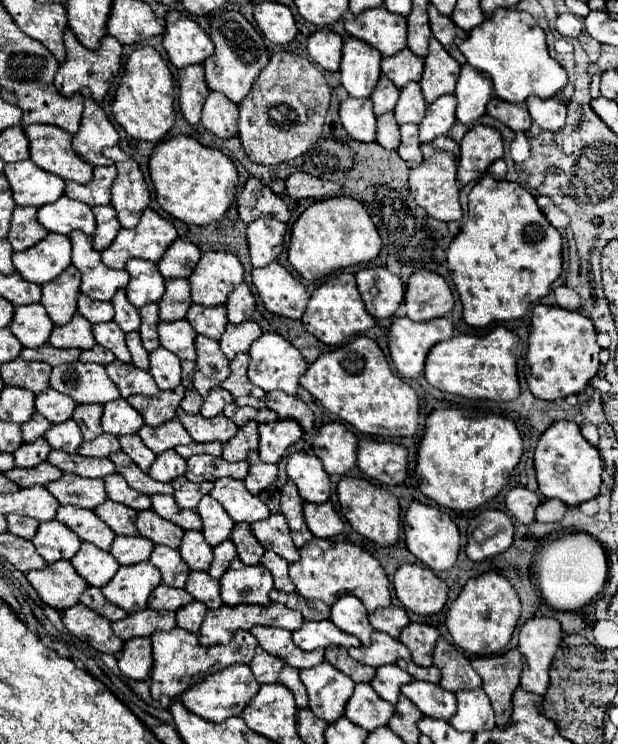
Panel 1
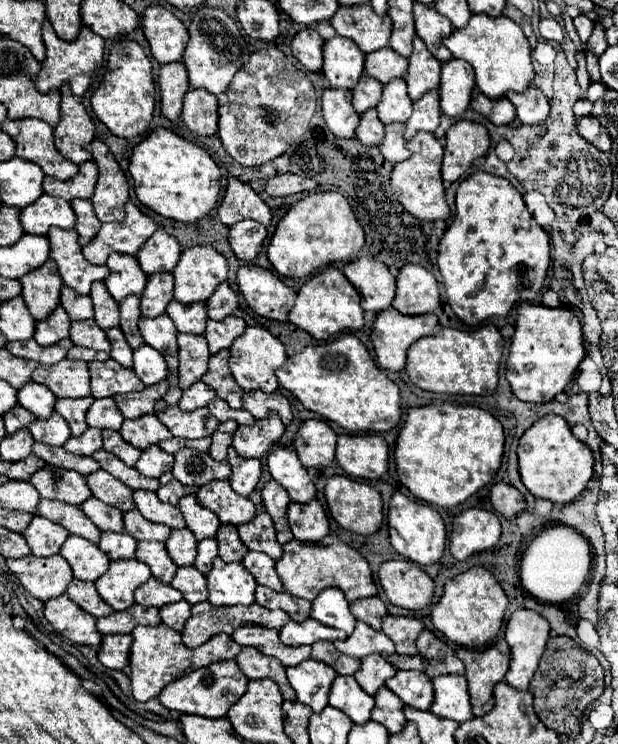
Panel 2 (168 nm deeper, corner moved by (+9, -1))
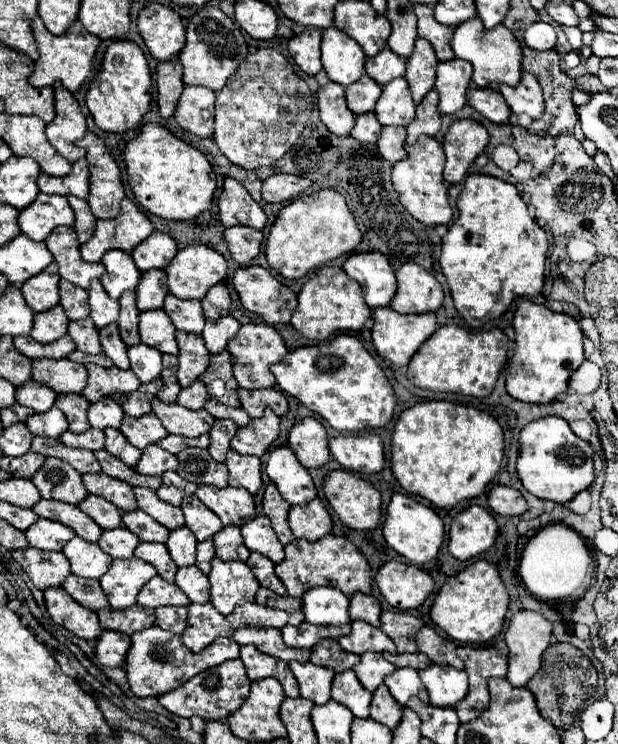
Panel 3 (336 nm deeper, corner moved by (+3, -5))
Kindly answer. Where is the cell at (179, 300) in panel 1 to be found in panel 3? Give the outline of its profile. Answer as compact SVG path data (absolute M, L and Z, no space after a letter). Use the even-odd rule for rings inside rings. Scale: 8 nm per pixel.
M157 268L141 272L141 280L135 288L135 294L137 294L135 304L137 304L139 310L163 308L163 300L169 294L165 272L157 270Z

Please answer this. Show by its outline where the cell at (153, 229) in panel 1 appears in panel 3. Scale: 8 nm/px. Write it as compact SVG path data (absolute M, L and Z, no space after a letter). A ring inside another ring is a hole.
M123 198L117 218L97 220L93 236L87 244L81 244L81 258L87 262L99 262L111 248L131 252L131 248L143 242L151 232L153 224L149 218L129 198Z

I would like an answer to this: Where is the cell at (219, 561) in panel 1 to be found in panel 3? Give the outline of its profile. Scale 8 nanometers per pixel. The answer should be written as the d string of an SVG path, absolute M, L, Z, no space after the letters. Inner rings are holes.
M203 540L197 544L197 568L205 574L209 574L209 568L211 568L211 560L215 556L215 546L213 546L213 540Z

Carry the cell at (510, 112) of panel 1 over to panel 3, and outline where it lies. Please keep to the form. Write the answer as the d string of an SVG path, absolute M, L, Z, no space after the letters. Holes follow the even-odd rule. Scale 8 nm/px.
M469 88L467 104L495 124L507 122L511 114L503 96L499 96L499 92L493 88Z

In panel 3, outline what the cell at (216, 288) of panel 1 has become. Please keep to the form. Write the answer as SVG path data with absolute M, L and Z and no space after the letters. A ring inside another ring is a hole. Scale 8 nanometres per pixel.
M203 244L181 248L165 268L169 292L183 300L203 300L207 290L225 278L225 272L227 260Z

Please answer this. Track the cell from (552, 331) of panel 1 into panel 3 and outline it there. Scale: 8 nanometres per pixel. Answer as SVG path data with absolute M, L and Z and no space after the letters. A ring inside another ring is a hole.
M521 300L517 304L517 312L513 318L513 328L515 352L505 366L505 386L509 396L531 404L547 404L555 400L557 394L567 390L571 372L575 372L585 360L583 332L577 320L569 314L553 312L543 304Z

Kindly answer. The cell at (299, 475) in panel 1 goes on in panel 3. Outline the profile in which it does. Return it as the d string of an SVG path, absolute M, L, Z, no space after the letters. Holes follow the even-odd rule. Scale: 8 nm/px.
M279 446L269 452L265 472L279 488L283 500L291 506L307 504L317 496L309 472L299 464L297 456L287 446Z

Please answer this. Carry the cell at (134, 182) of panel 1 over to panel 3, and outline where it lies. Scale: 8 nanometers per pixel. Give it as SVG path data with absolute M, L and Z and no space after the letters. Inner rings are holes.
M87 132L81 140L77 140L81 148L87 150L89 164L89 208L95 218L115 218L119 214L119 202L125 198L121 172L105 148L105 144L93 134Z

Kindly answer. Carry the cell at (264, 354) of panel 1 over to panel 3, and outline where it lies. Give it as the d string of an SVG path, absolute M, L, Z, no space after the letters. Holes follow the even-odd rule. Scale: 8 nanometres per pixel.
M243 324L239 332L227 342L227 348L231 352L231 364L233 364L233 376L239 384L239 388L273 388L275 378L269 370L271 364L277 364L287 354L287 346L279 332L269 324Z

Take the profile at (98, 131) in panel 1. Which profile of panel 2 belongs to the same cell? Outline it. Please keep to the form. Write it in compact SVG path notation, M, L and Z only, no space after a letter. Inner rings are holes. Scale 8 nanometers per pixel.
M69 84L61 86L61 122L55 128L55 146L57 150L75 164L83 164L91 160L87 150L95 136L95 125L79 102L77 96L71 94Z

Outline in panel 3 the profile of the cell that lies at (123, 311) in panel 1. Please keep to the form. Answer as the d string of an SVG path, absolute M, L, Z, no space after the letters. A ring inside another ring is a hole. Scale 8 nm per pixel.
M97 278L91 280L91 286L87 292L89 292L89 310L91 310L89 316L91 316L93 324L97 328L103 328L109 322L115 322L119 316L119 302L111 300L107 296L107 292L103 290L103 286Z

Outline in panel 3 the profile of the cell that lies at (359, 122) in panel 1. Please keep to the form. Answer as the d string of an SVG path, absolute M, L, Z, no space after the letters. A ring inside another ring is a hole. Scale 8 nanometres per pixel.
M327 82L317 90L317 106L321 122L335 136L347 136L355 124L355 114L347 108L343 100L343 86Z

